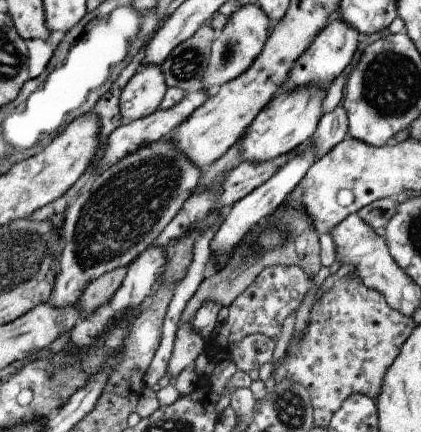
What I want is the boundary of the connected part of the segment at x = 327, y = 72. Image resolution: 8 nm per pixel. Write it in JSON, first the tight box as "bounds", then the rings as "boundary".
{"bounds":[281,17,358,91],"boundary":[[[337,17],[326,24],[311,41],[311,44],[298,56],[290,68],[288,79],[281,86],[281,90],[294,89],[301,85],[317,85],[324,91],[331,81],[349,64],[353,52],[357,50],[358,32],[343,19]]]}

